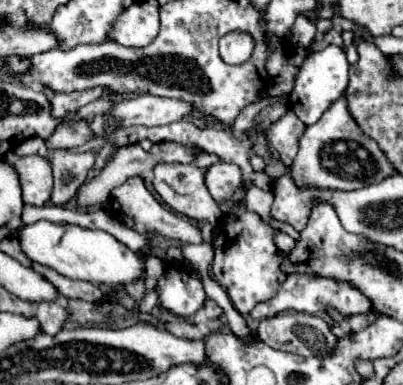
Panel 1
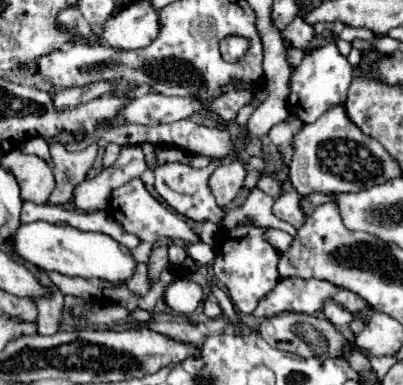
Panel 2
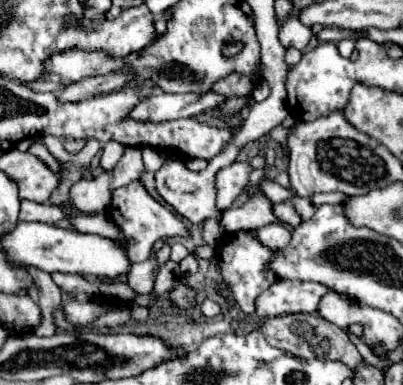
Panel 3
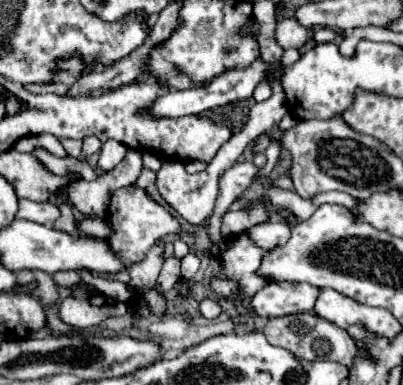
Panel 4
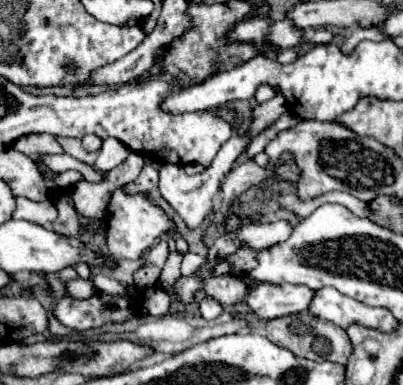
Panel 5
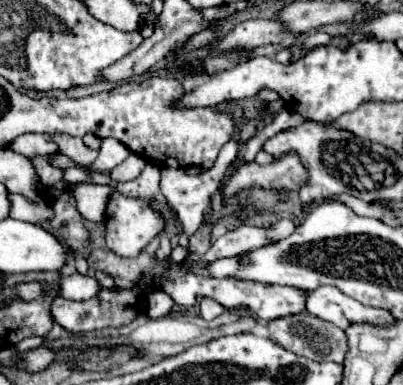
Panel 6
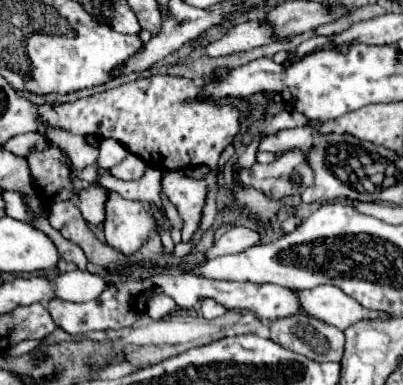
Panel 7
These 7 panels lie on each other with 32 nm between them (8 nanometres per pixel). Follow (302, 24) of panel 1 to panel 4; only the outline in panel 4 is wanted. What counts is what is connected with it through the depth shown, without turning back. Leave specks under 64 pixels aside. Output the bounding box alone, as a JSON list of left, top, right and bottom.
[276,16,310,48]

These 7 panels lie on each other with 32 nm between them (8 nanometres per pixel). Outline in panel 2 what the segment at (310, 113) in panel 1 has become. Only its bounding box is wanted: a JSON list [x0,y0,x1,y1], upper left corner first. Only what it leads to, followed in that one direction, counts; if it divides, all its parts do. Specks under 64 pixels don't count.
[288,42,352,124]

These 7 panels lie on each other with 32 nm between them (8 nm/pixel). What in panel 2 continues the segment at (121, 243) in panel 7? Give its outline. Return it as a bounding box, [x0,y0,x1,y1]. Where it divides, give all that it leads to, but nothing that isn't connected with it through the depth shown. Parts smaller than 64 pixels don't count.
[110,178,198,262]

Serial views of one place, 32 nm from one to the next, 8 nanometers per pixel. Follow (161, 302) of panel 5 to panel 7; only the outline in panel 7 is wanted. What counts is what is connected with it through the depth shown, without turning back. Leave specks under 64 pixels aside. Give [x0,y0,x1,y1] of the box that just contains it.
[148,294,176,320]

